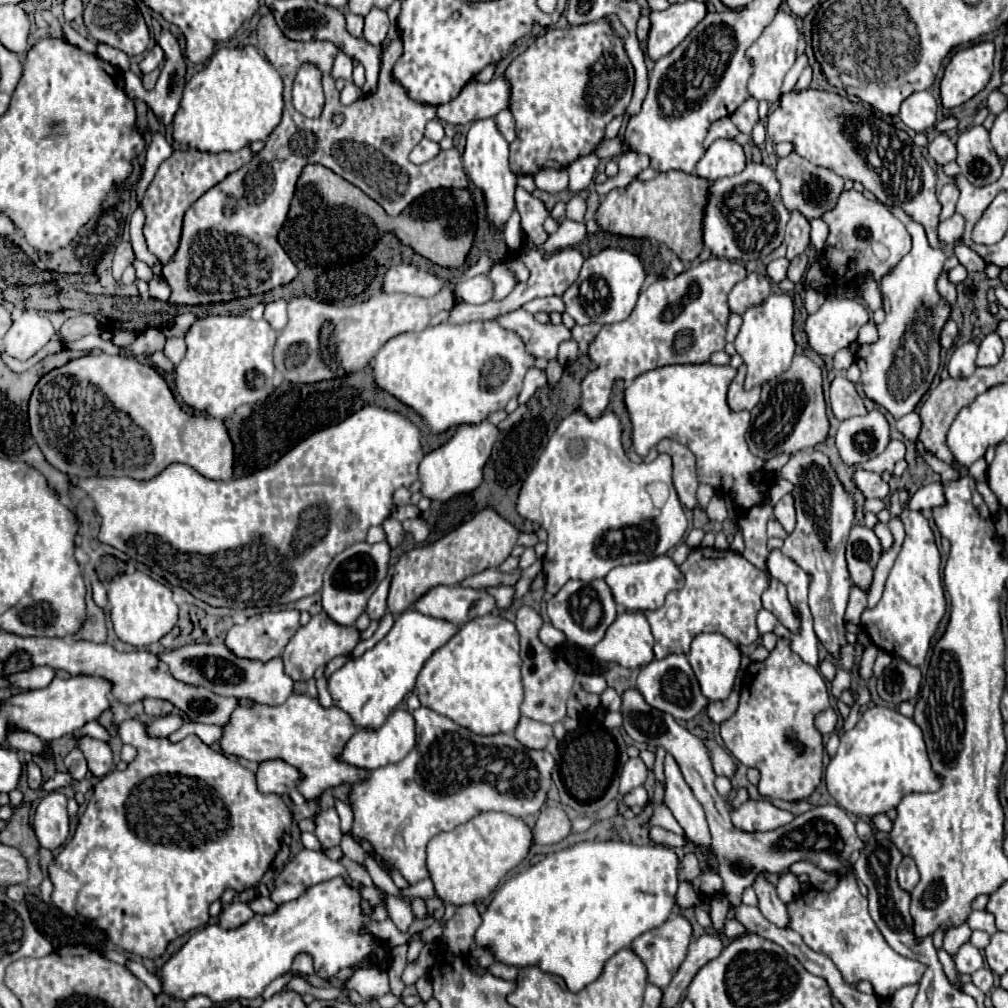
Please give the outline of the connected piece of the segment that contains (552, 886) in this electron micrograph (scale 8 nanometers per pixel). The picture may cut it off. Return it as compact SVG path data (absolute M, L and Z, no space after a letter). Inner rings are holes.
M584 840L558 852L546 854L540 862L508 878L494 894L482 924L474 934L474 946L486 948L504 964L526 968L536 966L544 972L562 976L572 992L580 992L594 982L608 958L628 948L636 936L662 926L676 902L678 856L666 846Z

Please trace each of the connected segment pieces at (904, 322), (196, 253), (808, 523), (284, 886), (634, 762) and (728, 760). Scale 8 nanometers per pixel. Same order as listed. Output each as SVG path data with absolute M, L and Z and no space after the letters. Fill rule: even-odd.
M892 208L892 214L904 222L906 230L912 236L910 252L886 274L880 282L884 312L886 318L878 324L878 340L874 344L862 344L856 350L856 364L862 372L862 388L868 398L884 406L894 418L902 418L912 412L920 398L930 388L938 366L940 366L940 328L950 318L952 306L942 300L936 290L938 274L944 268L946 254L938 248L932 248L926 238L922 224L910 220L902 208ZM916 320L920 326L916 328ZM926 324L926 334L924 334Z
M266 14L258 22L258 50L264 52L268 62L280 72L284 78L284 114L280 124L274 128L274 132L268 136L264 148L254 154L254 158L244 164L240 170L228 174L220 184L210 188L206 194L202 194L186 212L184 224L182 224L182 236L178 244L178 252L174 254L174 260L170 264L162 266L162 278L170 286L172 294L168 298L170 304L212 304L212 302L228 302L234 298L244 298L252 294L262 294L268 292L276 286L288 284L290 280L296 278L298 268L290 260L290 256L284 252L284 248L278 242L278 232L288 216L290 200L294 196L296 180L306 164L322 164L342 176L344 180L352 182L358 186L362 192L366 192L372 200L376 200L390 216L398 216L412 200L416 200L420 194L436 188L466 188L468 178L462 170L462 160L458 152L442 152L440 158L428 160L428 164L414 166L408 160L410 150L422 140L424 136L424 126L428 120L436 118L436 108L428 104L418 104L410 100L406 90L398 86L392 80L392 68L402 56L402 40L394 38L384 44L382 50L382 74L378 76L378 88L374 94L368 94L366 98L356 100L352 106L342 106L338 98L338 90L334 88L334 78L331 70L334 63L334 56L338 54L338 48L331 42L318 42L311 40L308 42L294 42L288 40L280 28L274 22L272 14ZM300 64L315 64L322 73L322 84L324 84L324 94L326 94L326 106L324 112L318 120L306 118L298 114L298 110L292 106L293 82L300 68ZM342 114L344 120L342 124L334 124L332 116Z
M818 450L794 452L780 470L780 476L794 484L792 496L796 506L796 528L784 540L784 546L780 550L784 556L792 558L806 574L810 574L812 580L808 588L808 604L814 616L814 630L822 644L824 638L838 638L834 642L828 642L826 646L828 652L838 658L838 652L844 646L844 640L840 638L844 638L844 610L852 586L844 550L856 518L854 500L832 470L828 456Z
M304 848L284 866L280 876L274 880L272 900L276 904L296 900L298 896L302 896L302 892L306 892L306 888L326 882L334 876L342 876L352 886L352 880L340 862L330 860L322 852L312 852Z
M630 758L620 776L620 798L626 796L636 786L642 786L646 776L648 776L648 768L642 762L642 758Z
M706 740L706 744L708 744L710 756L712 756L712 762L714 762L714 772L722 774L726 778L732 778L734 772L736 772L734 758L726 750L722 750L714 740Z

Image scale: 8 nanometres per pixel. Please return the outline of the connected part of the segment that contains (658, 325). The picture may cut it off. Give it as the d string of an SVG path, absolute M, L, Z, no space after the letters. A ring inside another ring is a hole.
M714 258L700 262L674 278L658 278L646 290L642 290L634 312L630 312L630 316L618 324L602 326L600 334L590 344L592 348L588 350L588 356L598 364L598 368L582 382L582 412L596 420L608 406L604 404L608 402L608 386L612 386L618 378L634 380L648 370L668 364L704 364L714 352L724 350L726 324L730 318L728 294L734 284L744 278L746 270L738 260ZM680 328L692 328L694 342L690 350L676 354L672 352L672 340Z

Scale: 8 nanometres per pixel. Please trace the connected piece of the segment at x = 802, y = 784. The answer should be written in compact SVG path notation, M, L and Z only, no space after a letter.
M778 638L776 648L766 660L750 662L740 690L738 710L730 720L720 724L720 736L736 760L758 768L760 796L788 802L802 800L814 792L822 778L824 746L814 718L828 708L830 694L818 668L802 662L792 652L790 640Z

